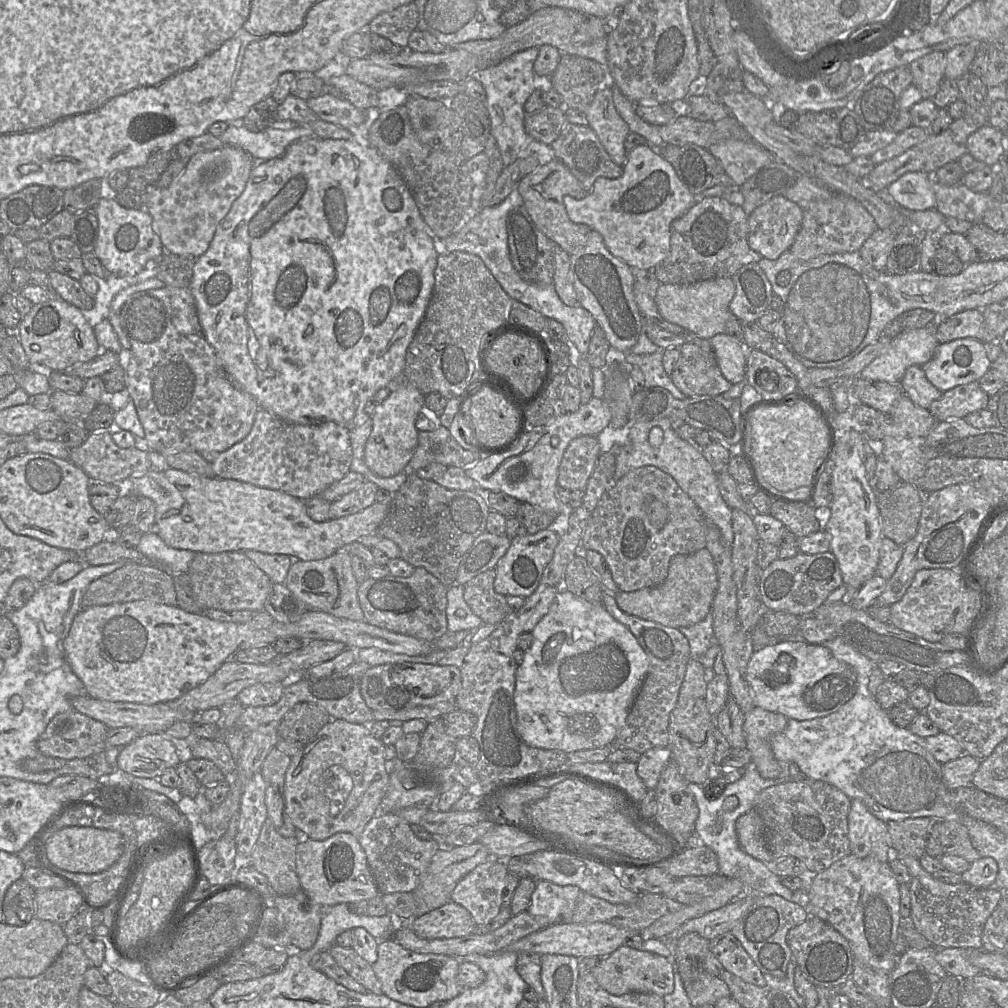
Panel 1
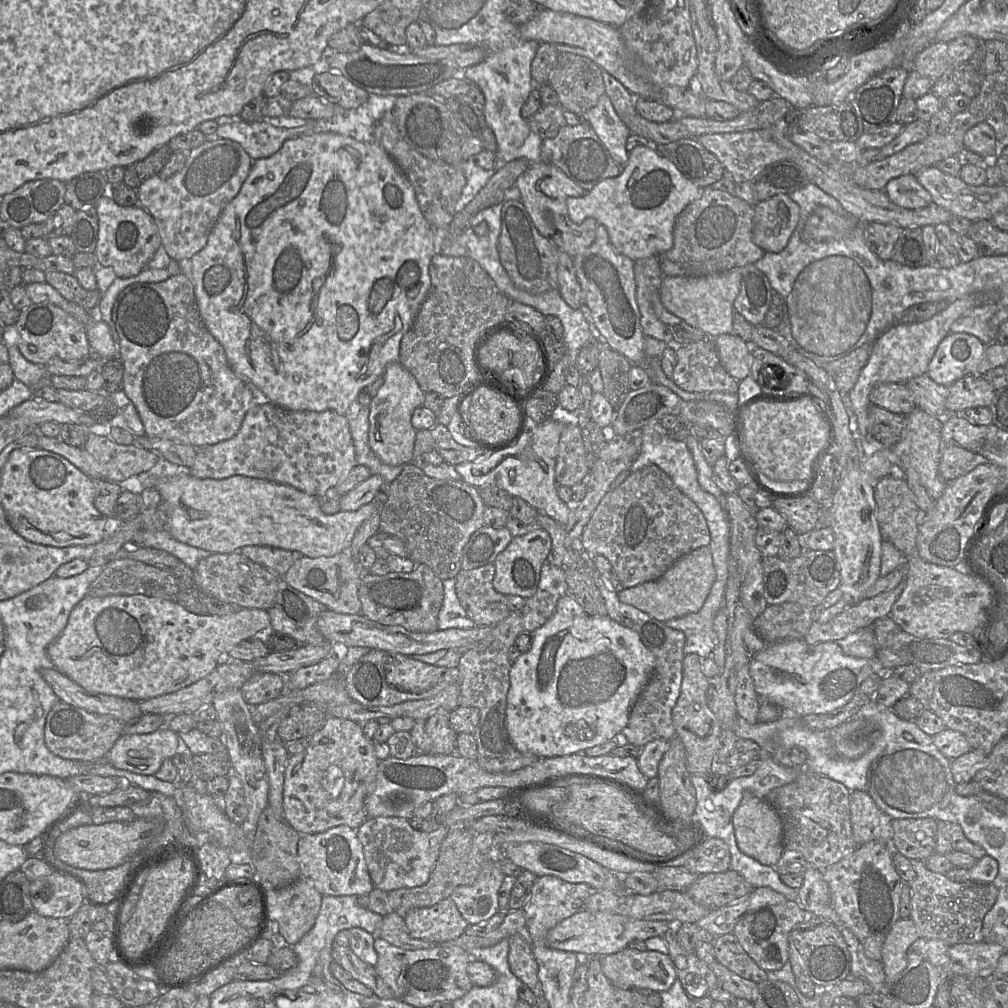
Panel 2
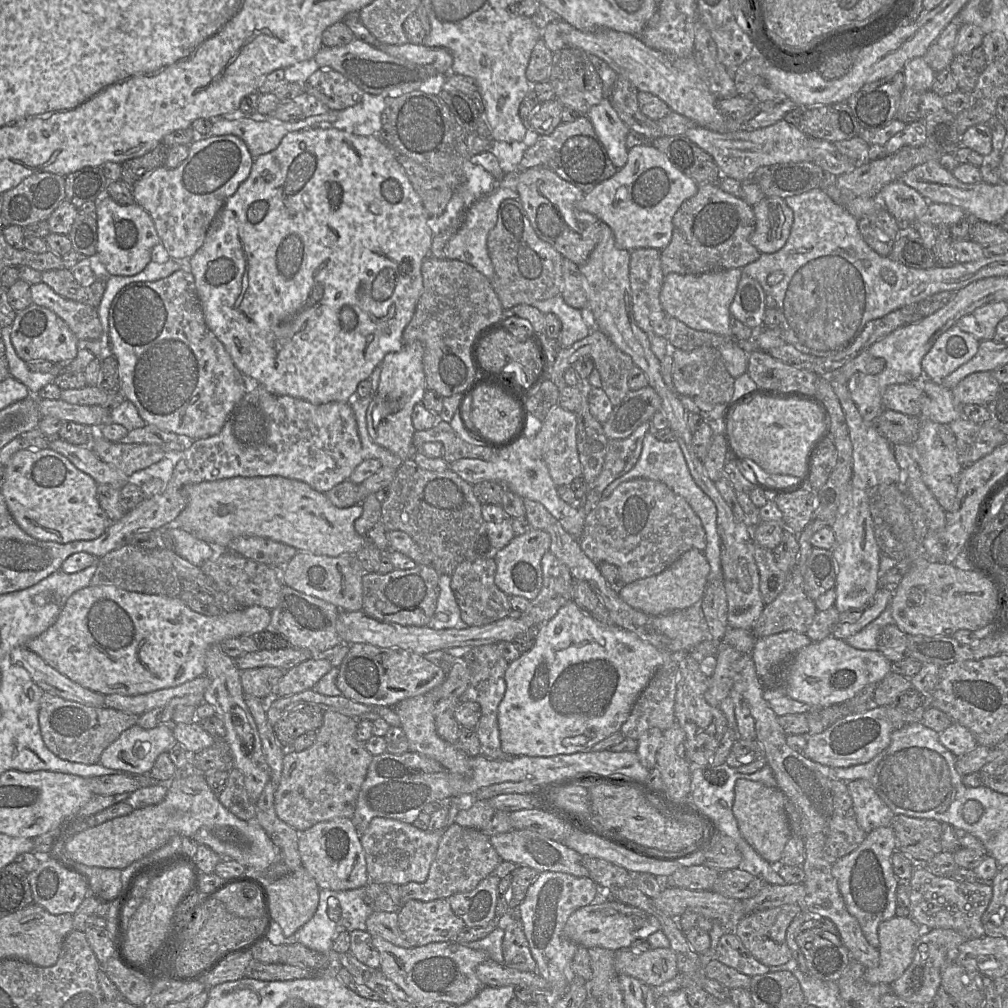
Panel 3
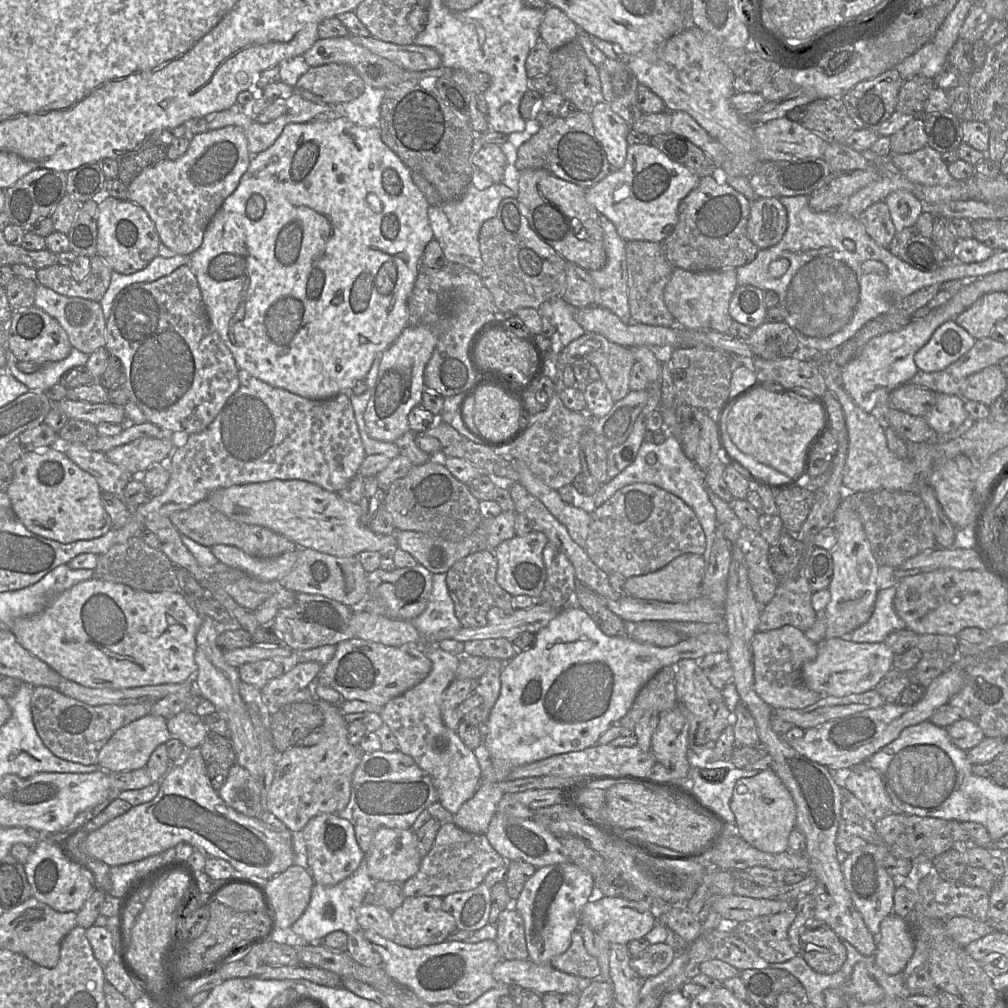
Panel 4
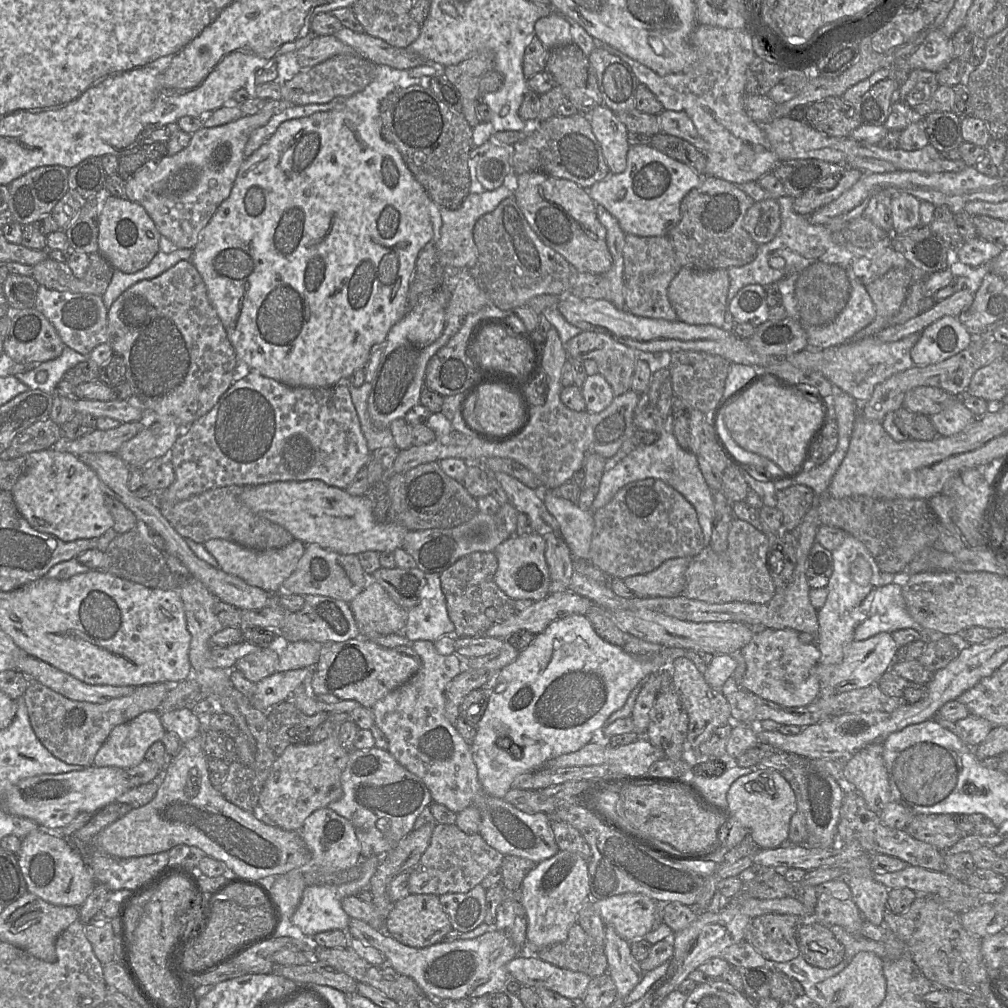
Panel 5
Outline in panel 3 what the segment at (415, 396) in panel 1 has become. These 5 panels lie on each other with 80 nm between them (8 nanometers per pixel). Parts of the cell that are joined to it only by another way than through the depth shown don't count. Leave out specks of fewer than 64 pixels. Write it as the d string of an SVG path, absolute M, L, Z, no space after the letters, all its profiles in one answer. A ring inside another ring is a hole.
M414 341L403 345L398 352L389 352L384 356L378 388L366 413L367 429L371 440L403 461L412 459L417 451L413 445L415 429L411 414L414 405L421 403L426 391L423 355L423 345L419 341Z

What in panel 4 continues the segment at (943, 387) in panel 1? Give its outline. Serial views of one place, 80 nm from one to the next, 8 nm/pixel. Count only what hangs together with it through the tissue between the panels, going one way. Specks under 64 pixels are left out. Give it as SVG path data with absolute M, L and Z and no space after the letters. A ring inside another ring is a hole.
M955 320L939 326L930 340L916 352L914 361L920 371L944 370L975 344L976 339Z

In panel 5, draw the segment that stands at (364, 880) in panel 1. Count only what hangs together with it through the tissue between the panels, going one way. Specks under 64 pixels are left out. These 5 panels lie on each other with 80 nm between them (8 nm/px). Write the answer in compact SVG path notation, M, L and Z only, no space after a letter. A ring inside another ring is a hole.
M327 807L314 811L305 819L301 837L310 852L311 867L345 870L360 862L360 844L352 823Z

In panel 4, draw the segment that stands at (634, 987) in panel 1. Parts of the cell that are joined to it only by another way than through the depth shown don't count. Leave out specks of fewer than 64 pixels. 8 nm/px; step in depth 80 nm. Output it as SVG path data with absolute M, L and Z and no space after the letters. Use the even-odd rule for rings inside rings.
M673 943L651 944L638 958L632 958L631 967L643 978L656 976L665 970L677 955Z

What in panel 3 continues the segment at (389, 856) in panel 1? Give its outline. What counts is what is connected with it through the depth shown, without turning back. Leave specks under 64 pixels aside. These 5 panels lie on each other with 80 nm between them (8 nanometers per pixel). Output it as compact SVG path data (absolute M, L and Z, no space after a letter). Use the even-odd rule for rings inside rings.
M449 800L446 824L436 831L420 830L413 824L393 819L382 817L372 819L367 829L360 835L370 882L396 885L403 885L408 882L424 882L436 855L440 839L447 827L455 823L459 811L458 800Z

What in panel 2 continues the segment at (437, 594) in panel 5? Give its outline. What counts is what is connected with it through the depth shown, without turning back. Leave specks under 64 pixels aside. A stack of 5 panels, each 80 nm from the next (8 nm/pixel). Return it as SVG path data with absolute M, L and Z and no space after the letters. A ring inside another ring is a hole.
M455 578L442 580L444 599L438 615L438 630L470 629L476 626L461 606L455 590Z

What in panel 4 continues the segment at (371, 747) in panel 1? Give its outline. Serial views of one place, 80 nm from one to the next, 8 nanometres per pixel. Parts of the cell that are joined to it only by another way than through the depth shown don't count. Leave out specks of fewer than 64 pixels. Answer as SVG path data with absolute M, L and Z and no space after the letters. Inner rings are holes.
M318 699L316 705L324 716L322 738L316 745L295 745L278 755L267 795L267 810L291 832L302 831L319 814L338 814L345 809L350 800L352 776L363 753L349 744L348 724L338 706Z

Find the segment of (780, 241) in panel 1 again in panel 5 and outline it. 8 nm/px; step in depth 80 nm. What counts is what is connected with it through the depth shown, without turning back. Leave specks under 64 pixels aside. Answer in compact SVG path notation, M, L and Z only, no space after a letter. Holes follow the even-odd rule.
M766 199L755 202L746 212L742 225L757 245L771 242L781 226L777 200Z

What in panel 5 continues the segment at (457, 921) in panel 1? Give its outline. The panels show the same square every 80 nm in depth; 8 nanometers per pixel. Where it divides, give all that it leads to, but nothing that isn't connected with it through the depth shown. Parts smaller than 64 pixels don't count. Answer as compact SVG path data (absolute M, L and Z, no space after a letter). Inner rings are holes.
M409 894L393 903L384 922L384 931L398 942L413 948L424 948L442 941L452 930L448 915L442 909L439 896Z

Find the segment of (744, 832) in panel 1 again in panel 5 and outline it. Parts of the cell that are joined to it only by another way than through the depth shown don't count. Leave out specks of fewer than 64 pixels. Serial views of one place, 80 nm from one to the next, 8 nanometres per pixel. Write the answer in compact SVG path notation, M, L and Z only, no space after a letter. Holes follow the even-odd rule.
M764 768L739 777L728 790L727 802L735 826L740 825L758 847L775 849L789 844L790 821L797 805L791 786L780 772Z

